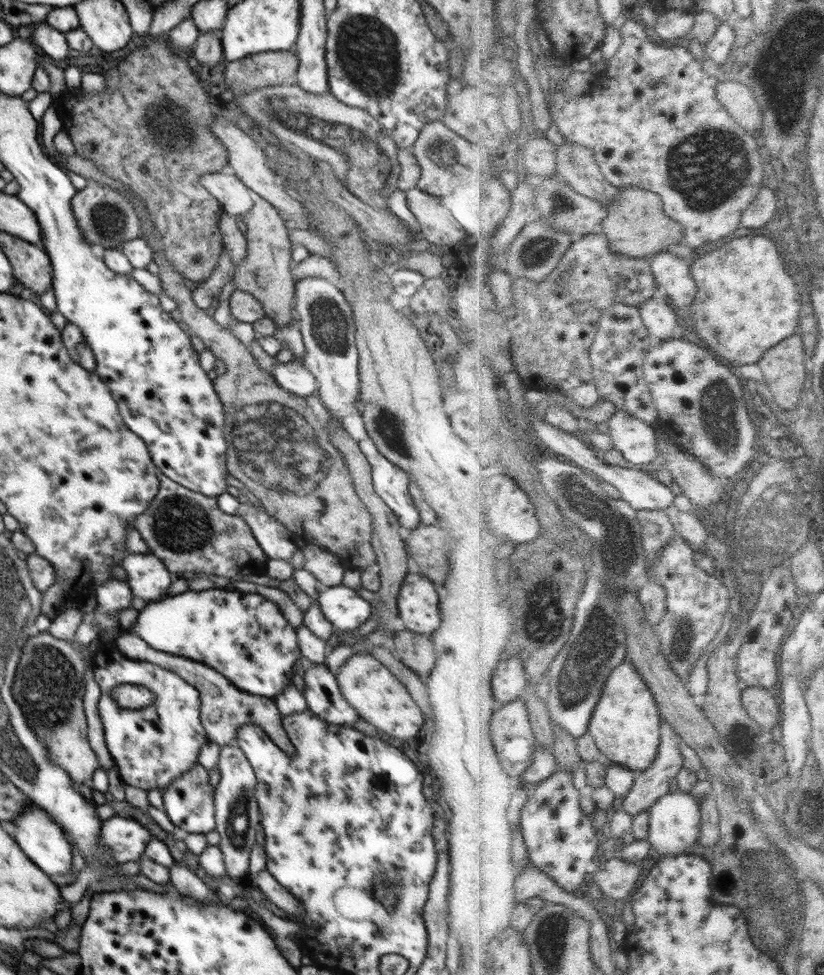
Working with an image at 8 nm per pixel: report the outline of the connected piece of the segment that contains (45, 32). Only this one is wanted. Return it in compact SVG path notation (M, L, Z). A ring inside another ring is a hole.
M46 22L34 24L34 26L32 26L32 34L30 34L28 27L20 30L19 33L34 40L40 52L51 61L66 61L69 57L68 52L70 52L71 48L68 46L65 33L55 28L50 28ZM26 32L28 32L28 34L26 34Z

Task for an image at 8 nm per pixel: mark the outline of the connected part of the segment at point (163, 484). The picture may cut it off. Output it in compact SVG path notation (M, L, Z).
M158 476L159 491L146 510L138 515L133 522L133 528L141 534L142 540L148 546L152 555L156 555L164 566L172 573L177 572L204 572L216 576L226 576L233 582L231 587L243 586L244 576L262 576L265 574L266 563L269 558L260 548L254 538L250 526L237 514L227 514L218 509L217 497L209 497L194 492L166 476Z

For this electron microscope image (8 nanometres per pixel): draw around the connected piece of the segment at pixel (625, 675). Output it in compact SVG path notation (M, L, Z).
M631 656L610 675L606 686L590 727L604 760L618 762L637 773L648 770L660 754L663 733L663 716L653 689L646 683Z

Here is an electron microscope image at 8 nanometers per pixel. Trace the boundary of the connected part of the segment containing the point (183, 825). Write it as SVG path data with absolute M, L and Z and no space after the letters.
M196 763L189 771L174 777L161 793L164 811L183 834L206 835L216 828L214 791L215 788L208 782L208 771L200 763Z

